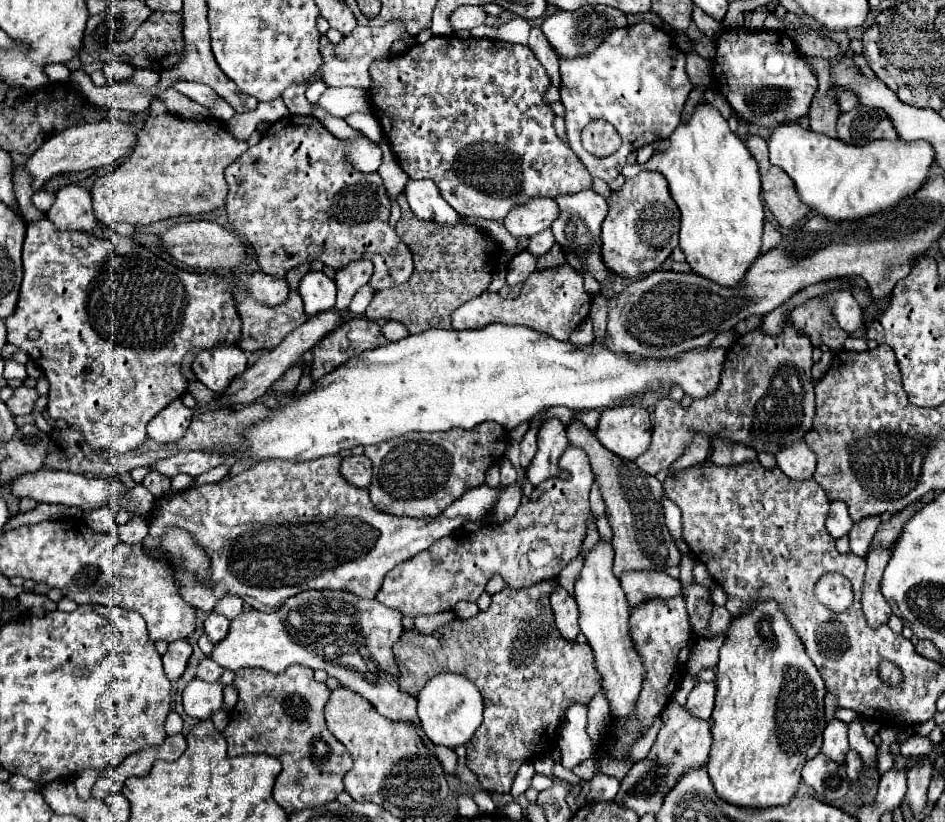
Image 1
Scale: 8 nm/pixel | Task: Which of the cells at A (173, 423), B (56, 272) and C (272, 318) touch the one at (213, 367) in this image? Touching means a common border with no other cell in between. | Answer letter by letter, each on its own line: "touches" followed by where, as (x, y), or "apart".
A: apart
B: touches (214, 346)
C: touches (240, 348)

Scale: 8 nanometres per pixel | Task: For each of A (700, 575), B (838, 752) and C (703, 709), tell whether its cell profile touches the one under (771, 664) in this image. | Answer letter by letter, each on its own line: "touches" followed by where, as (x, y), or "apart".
A: apart
B: touches (822, 735)
C: touches (714, 701)

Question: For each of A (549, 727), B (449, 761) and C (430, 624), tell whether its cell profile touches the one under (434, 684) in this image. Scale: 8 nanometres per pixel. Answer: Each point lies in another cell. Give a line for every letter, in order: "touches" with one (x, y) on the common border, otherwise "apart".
A: touches (473, 684)
B: touches (439, 745)
C: apart

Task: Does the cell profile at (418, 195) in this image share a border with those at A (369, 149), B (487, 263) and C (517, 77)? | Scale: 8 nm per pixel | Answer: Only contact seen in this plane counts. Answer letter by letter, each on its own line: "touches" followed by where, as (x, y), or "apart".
A: apart
B: touches (425, 219)
C: touches (439, 192)

